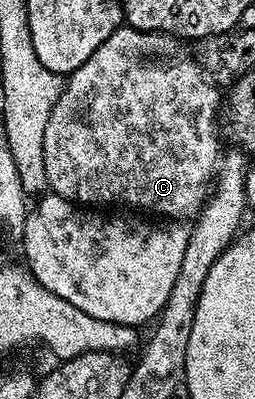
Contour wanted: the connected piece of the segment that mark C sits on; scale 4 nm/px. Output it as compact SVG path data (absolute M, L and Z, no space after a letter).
M127 24L121 25L100 47L94 51L84 64L67 75L58 100L50 112L50 120L44 133L44 160L48 190L62 196L67 202L75 202L84 208L108 208L104 206L129 206L132 210L145 210L148 214L165 214L168 220L182 217L191 219L201 213L206 202L204 185L213 181L222 158L220 142L216 139L216 113L220 110L220 94L216 86L204 75L204 70L192 59L192 50L183 37L157 32L155 30L136 30Z

